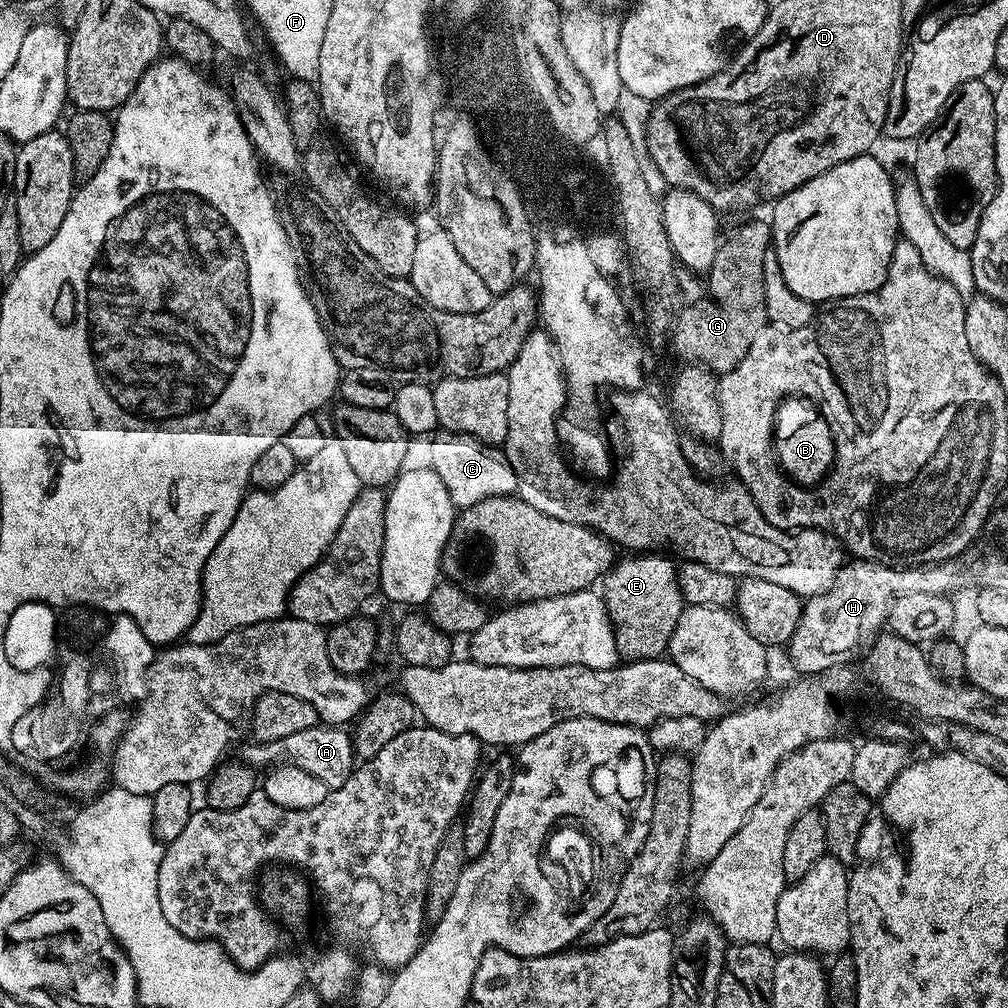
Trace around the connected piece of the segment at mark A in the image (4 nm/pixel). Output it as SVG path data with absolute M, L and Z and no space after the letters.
M317 726L310 730L302 730L299 734L290 734L290 738L282 738L274 742L266 742L265 744L259 742L245 743L242 760L243 763L256 770L281 764L293 764L295 768L306 770L306 774L318 778L331 790L342 786L354 767L352 736L348 732L347 734L344 732L347 731L340 726Z

